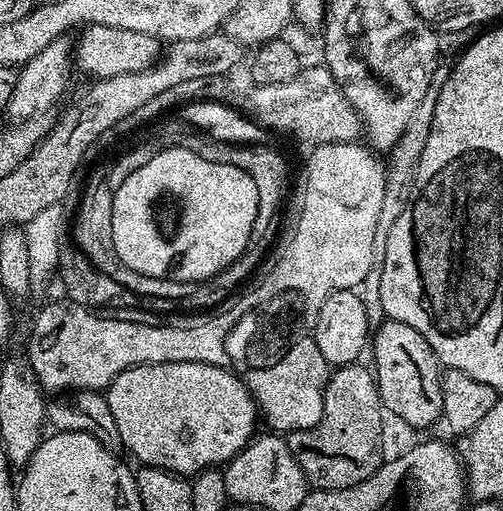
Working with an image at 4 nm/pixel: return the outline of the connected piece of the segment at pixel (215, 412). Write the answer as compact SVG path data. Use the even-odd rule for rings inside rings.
M160 363L159 365L137 365L131 369L125 369L105 390L108 407L112 407L112 419L116 419L116 431L120 431L122 449L130 452L136 460L142 461L143 466L169 469L179 475L193 475L203 473L205 469L225 466L226 462L233 459L245 445L253 441L256 436L254 428L260 425L260 410L254 397L250 394L245 380L241 376L229 373L229 368L208 363Z

